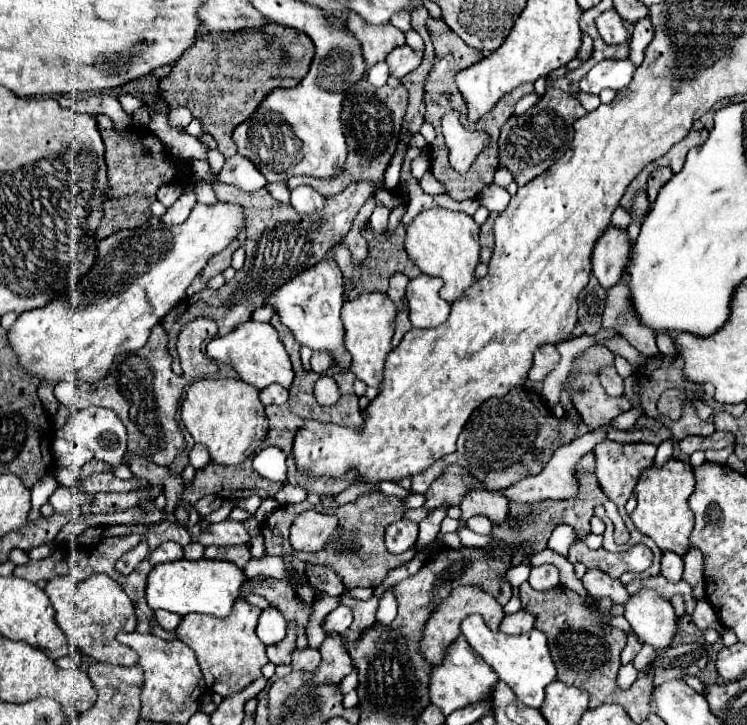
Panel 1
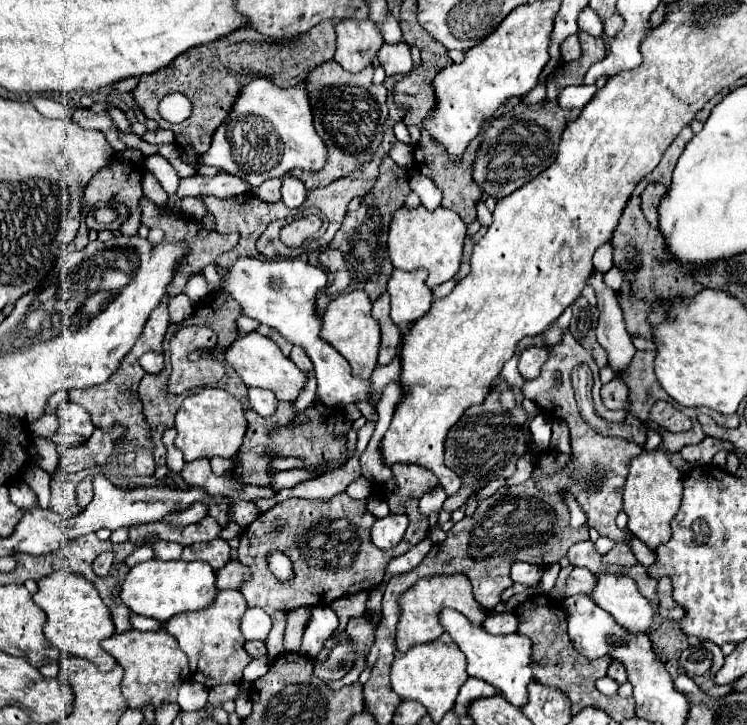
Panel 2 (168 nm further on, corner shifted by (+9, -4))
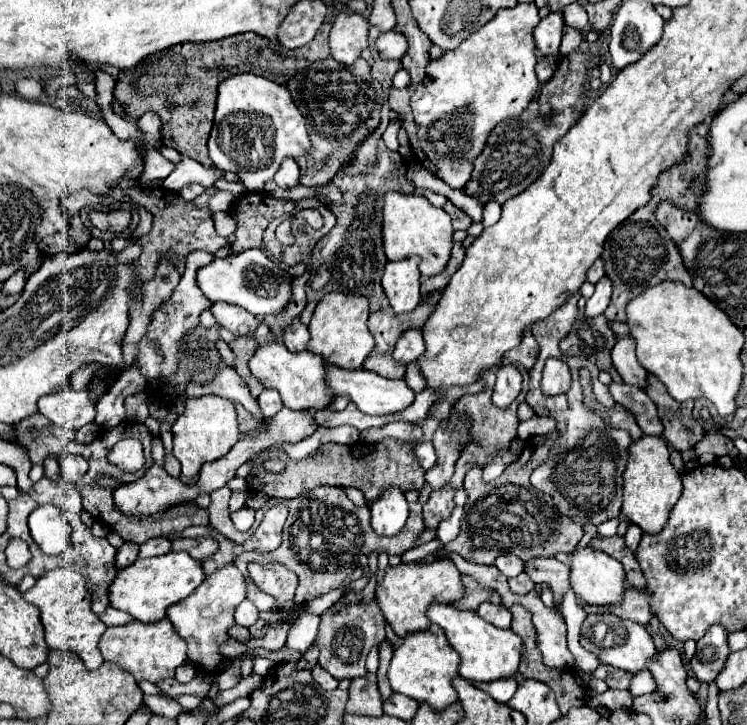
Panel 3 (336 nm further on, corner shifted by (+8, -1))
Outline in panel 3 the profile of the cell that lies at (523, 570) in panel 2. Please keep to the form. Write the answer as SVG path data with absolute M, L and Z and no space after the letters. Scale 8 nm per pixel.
M500 555L494 565L500 569L504 577L518 577L520 573L524 573L524 561L516 555Z

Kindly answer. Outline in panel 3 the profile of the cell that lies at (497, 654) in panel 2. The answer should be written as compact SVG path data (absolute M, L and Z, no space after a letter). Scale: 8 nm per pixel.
M430 605L428 619L440 625L448 643L460 653L460 675L468 681L496 681L518 675L522 661L522 639L510 629L498 629L470 611L460 611L452 605Z

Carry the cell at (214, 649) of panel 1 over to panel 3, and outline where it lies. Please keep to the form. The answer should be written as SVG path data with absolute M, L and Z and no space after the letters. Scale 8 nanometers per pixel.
M234 565L218 569L214 575L208 575L204 583L182 603L174 603L168 609L168 619L172 621L178 635L188 643L188 659L202 669L204 673L218 673L226 663L220 653L220 645L228 641L228 631L234 627L234 609L246 599L246 583L242 573Z

